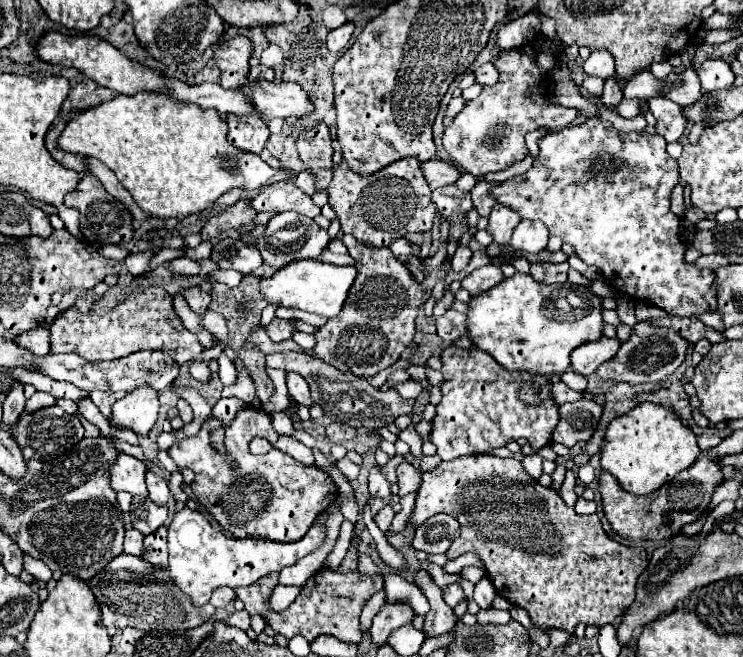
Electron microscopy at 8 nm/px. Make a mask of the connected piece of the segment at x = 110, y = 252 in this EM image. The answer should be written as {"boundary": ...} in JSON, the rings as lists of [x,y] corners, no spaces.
{"boundary":[[[108,244],[103,247],[99,247],[97,248],[97,252],[105,258],[116,261],[121,261],[129,255],[129,252],[124,250],[121,245],[115,244]]]}

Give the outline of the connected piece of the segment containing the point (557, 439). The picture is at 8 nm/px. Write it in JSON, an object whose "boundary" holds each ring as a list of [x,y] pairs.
{"boundary":[[[589,399],[565,403],[559,407],[559,423],[553,433],[553,443],[573,447],[579,441],[589,441],[601,419],[603,405]]]}

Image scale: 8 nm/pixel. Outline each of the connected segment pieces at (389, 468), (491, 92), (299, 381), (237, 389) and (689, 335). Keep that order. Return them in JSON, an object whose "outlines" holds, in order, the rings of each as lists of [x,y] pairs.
{"outlines":[[[[395,455],[387,465],[379,467],[379,471],[385,475],[387,481],[395,481],[395,479],[397,479],[397,475],[395,475],[395,467],[397,467],[401,461],[403,461],[403,457],[397,457],[397,455]]],[[[539,37],[537,41],[539,49],[501,51],[493,59],[493,65],[499,69],[499,83],[495,87],[483,87],[481,95],[469,101],[465,109],[453,119],[453,123],[445,127],[443,147],[459,171],[471,173],[475,179],[493,171],[503,171],[529,153],[525,145],[525,133],[541,126],[552,131],[561,131],[579,115],[577,109],[553,105],[547,95],[525,97],[531,85],[547,81],[549,71],[553,69],[559,55],[559,47],[555,45],[555,41],[547,37]]],[[[287,373],[287,387],[289,387],[289,395],[301,403],[301,405],[311,405],[311,395],[309,395],[309,385],[307,381],[299,375],[299,373]]],[[[237,356],[234,365],[237,369],[237,381],[235,385],[224,387],[222,390],[222,397],[237,397],[245,401],[247,404],[251,404],[253,399],[259,399],[255,383],[248,373],[247,369],[243,367],[241,359]]],[[[663,317],[657,320],[649,320],[649,323],[655,327],[671,327],[683,339],[689,339],[691,343],[697,343],[699,339],[709,339],[711,343],[719,343],[719,341],[725,339],[719,331],[703,325],[699,319],[689,319],[689,317]]]]}

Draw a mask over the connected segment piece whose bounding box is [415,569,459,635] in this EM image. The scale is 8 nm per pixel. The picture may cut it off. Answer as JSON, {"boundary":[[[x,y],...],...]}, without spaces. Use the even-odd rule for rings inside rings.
{"boundary":[[[425,569],[415,573],[415,583],[421,587],[421,591],[425,593],[425,597],[429,599],[429,605],[431,605],[431,611],[425,615],[423,631],[427,635],[443,635],[443,633],[453,631],[453,627],[457,625],[459,619],[453,613],[453,609],[443,601],[441,587],[437,587],[433,583],[433,577]]]}

